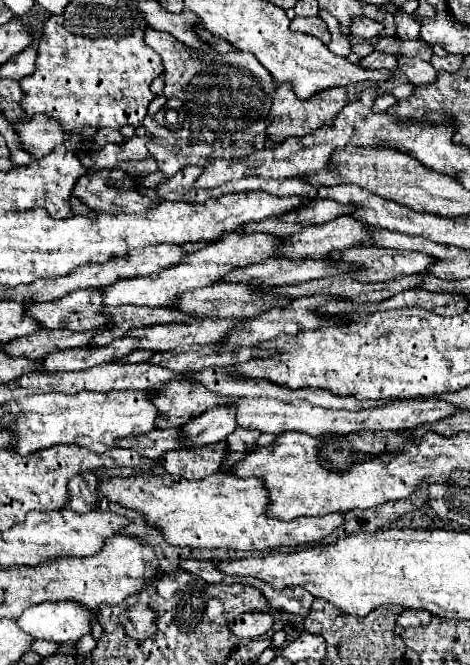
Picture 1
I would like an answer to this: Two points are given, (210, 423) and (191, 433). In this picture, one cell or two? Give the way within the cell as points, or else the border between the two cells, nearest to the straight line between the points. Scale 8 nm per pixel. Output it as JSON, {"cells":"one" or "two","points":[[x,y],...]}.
{"cells":"one","points":[[194,430]]}

